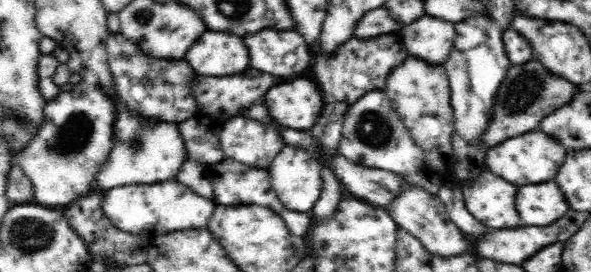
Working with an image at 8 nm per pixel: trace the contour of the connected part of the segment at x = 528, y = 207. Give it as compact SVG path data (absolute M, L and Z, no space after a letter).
M555 182L521 186L517 190L517 212L527 226L547 226L561 218L569 204Z

